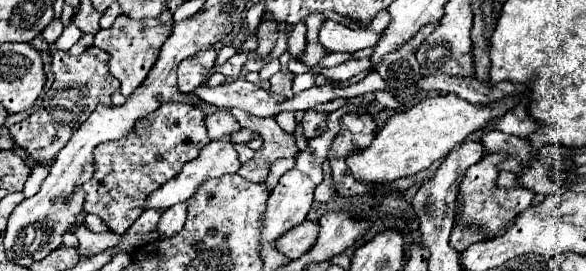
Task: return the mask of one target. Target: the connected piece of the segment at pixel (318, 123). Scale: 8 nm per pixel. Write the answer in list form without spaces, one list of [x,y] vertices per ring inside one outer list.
[[[308,109],[304,112],[302,126],[304,126],[306,138],[318,136],[318,134],[322,132],[322,128],[326,128],[326,114],[318,114],[318,112],[314,112],[313,109]]]

